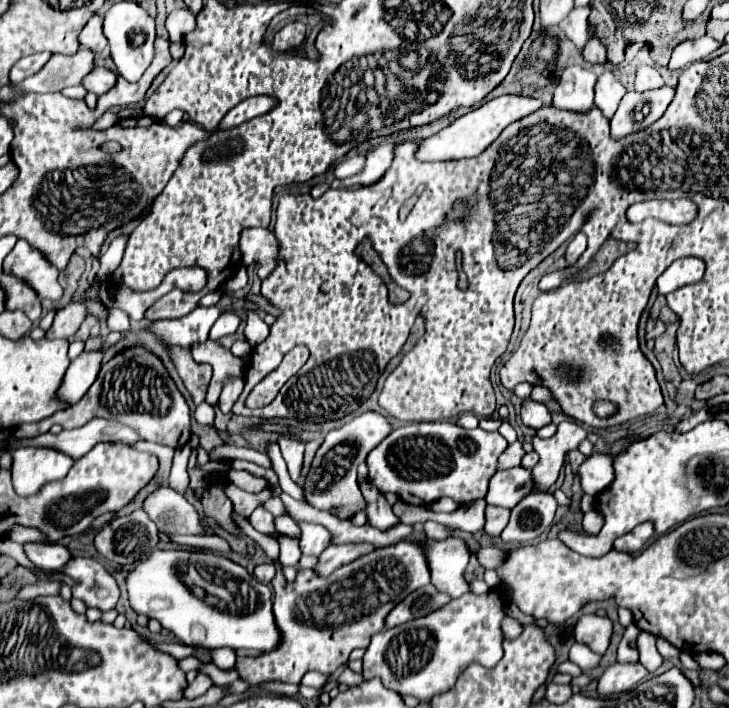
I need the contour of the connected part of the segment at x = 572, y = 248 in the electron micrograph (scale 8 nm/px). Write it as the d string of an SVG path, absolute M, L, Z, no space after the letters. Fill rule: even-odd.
M578 236L578 238L572 238L572 242L568 244L568 250L566 250L566 262L568 264L576 264L576 260L580 258L580 254L586 250L586 238L584 236Z

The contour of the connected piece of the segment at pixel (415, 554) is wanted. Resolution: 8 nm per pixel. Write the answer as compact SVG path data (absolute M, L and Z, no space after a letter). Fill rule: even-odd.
M400 542L398 548L378 548L372 554L340 566L326 578L314 574L314 570L300 568L296 580L286 584L280 574L282 572L278 572L272 582L272 610L276 626L282 630L282 646L256 658L236 658L236 672L248 686L262 686L274 680L300 684L302 676L310 670L334 674L348 662L354 648L366 648L370 644L372 634L384 628L386 616L402 598L430 582L426 558L414 542Z

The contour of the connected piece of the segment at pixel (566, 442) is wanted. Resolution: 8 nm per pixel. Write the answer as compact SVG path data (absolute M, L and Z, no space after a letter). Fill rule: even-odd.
M566 420L558 425L558 431L552 438L542 440L538 436L532 438L532 446L538 452L540 460L532 468L532 478L540 488L550 488L560 474L560 468L564 466L566 454L586 438L586 430L578 422Z

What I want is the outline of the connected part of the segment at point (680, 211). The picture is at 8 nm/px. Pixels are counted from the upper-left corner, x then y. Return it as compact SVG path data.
M646 200L632 204L626 212L630 222L642 222L644 218L658 218L668 224L688 224L696 218L696 204L692 200Z

